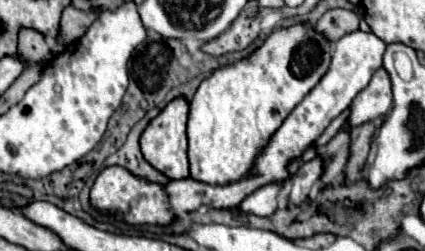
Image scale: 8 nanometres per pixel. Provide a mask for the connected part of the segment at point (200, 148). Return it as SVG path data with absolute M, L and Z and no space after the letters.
M296 22L288 28L274 30L248 58L240 58L226 66L220 66L212 72L210 78L202 80L196 94L192 96L188 118L190 176L206 184L224 184L244 178L244 174L254 164L254 156L264 148L268 138L280 128L284 118L320 82L320 78L330 68L332 44L334 42L318 34L312 24Z

